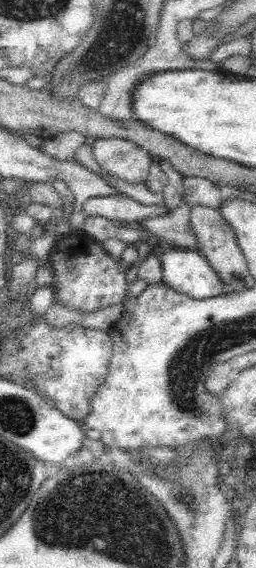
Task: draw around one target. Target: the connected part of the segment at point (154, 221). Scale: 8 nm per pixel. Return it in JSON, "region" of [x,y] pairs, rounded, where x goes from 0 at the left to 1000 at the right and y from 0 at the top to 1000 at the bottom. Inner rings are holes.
{"region":[[[719,352],[691,357],[688,364],[629,382],[582,382],[555,396],[609,421],[633,419],[684,428],[688,435],[734,437],[746,442],[793,447],[793,437],[777,433],[777,419],[746,394],[746,371]]]}

